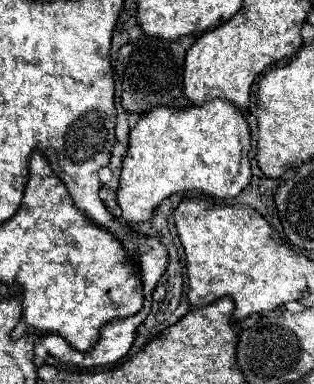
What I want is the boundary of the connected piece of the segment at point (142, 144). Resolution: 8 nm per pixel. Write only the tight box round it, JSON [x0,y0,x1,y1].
[118,100,250,222]

